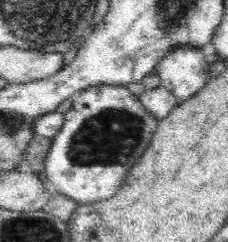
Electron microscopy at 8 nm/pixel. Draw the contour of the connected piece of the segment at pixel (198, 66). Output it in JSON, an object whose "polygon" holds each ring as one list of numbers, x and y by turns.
{"polygon":[[177,47,155,68,161,86,170,90,179,102,183,102,204,89,210,79,210,66,202,51,191,47]]}

